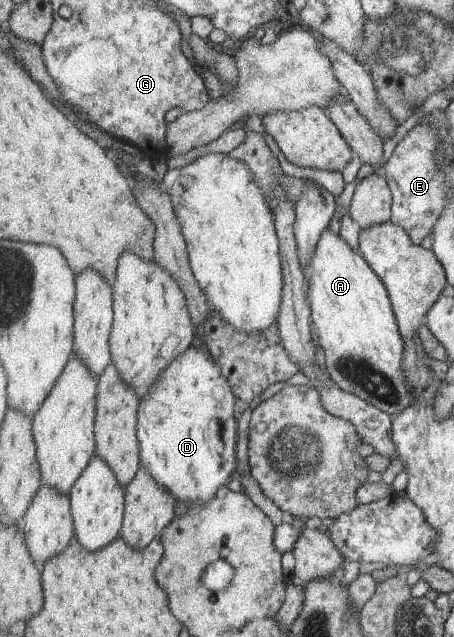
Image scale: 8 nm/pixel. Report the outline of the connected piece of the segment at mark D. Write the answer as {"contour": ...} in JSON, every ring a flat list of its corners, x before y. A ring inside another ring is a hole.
{"contour":[[198,344,173,360,159,383,141,396,137,426,140,463,178,502,202,504,230,481,238,467,235,405,234,389,222,367]]}

